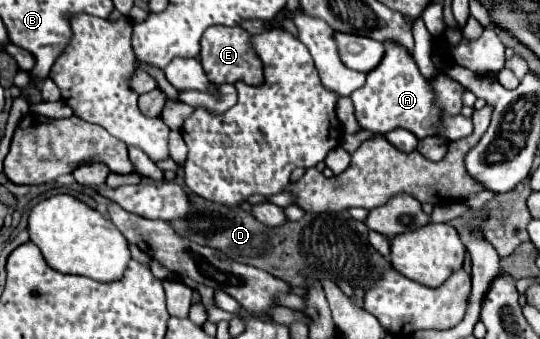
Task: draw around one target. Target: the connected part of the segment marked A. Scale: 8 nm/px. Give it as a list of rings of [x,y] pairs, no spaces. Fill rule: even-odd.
[[[385,43],[385,57],[367,75],[367,83],[351,93],[357,121],[361,129],[367,129],[371,133],[389,133],[393,129],[407,129],[417,139],[439,135],[441,131],[441,119],[445,117],[443,109],[435,101],[435,91],[431,83],[419,73],[413,57],[395,43]]]

